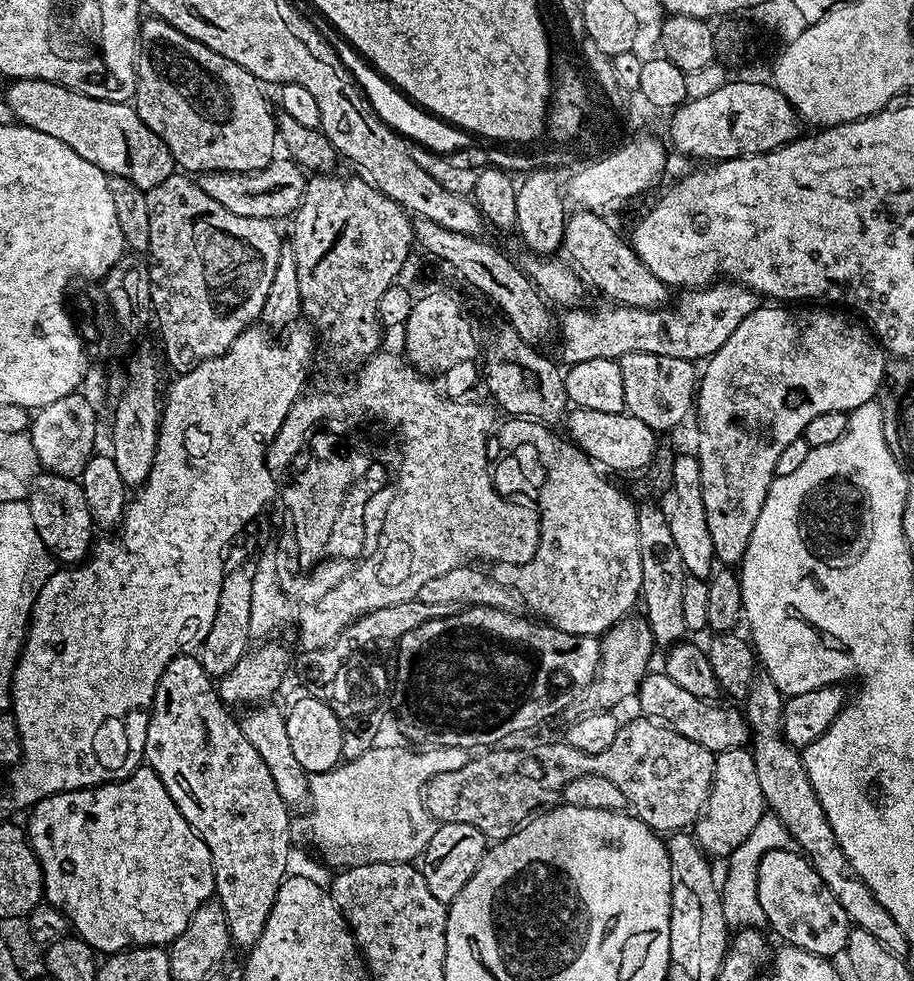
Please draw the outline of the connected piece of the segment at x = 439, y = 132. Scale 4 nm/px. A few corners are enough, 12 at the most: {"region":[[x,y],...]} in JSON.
{"region":[[323,15],[311,27],[350,70],[375,113],[411,143],[453,155],[469,133],[381,76]]}

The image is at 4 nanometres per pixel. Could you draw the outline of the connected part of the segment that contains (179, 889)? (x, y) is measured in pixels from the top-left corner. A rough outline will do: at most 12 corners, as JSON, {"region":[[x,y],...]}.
{"region":[[147,766],[33,804],[44,900],[97,953],[168,946],[210,850]]}

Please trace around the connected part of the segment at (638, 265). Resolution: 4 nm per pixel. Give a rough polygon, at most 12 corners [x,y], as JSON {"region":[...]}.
{"region":[[573,211],[562,247],[613,303],[658,308],[668,285],[600,212]]}

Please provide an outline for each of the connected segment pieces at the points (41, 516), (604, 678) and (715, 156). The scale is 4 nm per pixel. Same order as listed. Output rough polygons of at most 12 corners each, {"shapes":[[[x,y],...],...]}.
{"shapes":[[[41,471],[27,502],[53,561],[84,563],[94,525],[79,479]],[[629,614],[600,640],[587,695],[612,710],[640,691],[654,643]],[[729,79],[671,113],[667,139],[700,162],[801,135],[771,83]]]}

